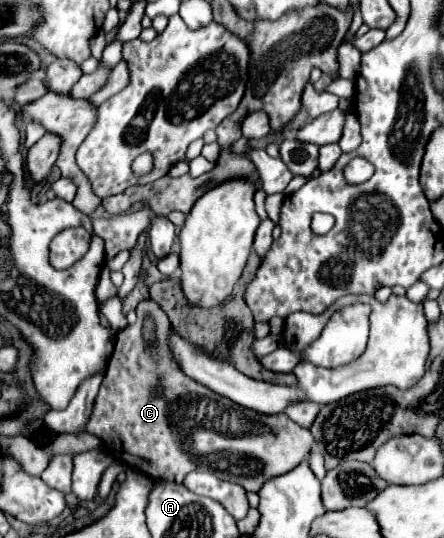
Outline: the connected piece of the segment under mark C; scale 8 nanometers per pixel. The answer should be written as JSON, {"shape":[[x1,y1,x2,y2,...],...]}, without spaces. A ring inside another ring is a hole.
{"shape":[[154,324,154,340,158,340,158,350,166,352,160,354,158,350,152,350,152,344,144,340,142,326,128,326,116,334,116,344,112,358,108,362,106,376,100,384,100,392,94,402,92,418,86,426,90,434,100,436,106,447,117,460,138,468,140,472,148,474,154,480,164,482,182,482,184,476,192,470,204,470,214,474,220,480,234,482,244,486,248,492,258,492,262,484,270,478,282,476,290,470,294,470,298,464,306,462,310,458,314,436,308,428,298,426,292,422,286,414,260,414,256,410,238,406,236,402,212,392,210,388,194,382,192,378,184,376,180,368,170,360,166,336,172,330,172,326,156,326],[170,380,170,392,160,392,168,386]]}

